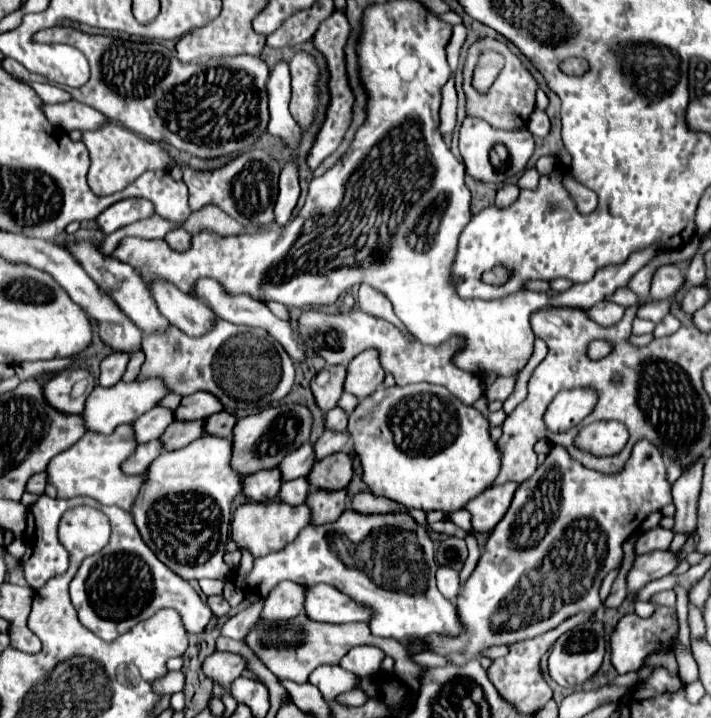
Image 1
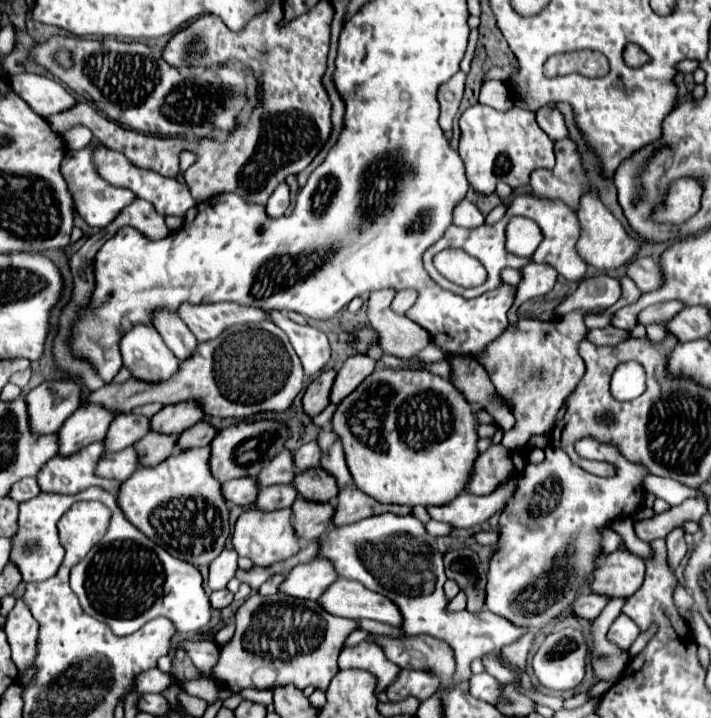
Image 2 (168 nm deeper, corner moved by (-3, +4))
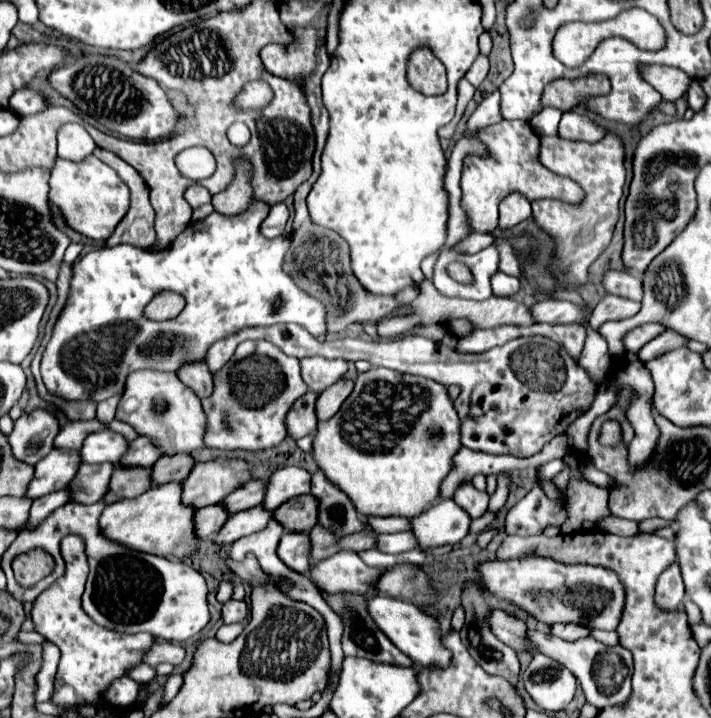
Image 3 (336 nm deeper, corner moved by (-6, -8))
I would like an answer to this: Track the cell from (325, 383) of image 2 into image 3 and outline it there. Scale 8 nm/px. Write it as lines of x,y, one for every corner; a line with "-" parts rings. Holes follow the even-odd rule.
307,392
303,398
295,400
295,404
291,406
291,410
287,412
287,434
295,440
313,434
317,428
317,416
315,416
315,400
317,394
315,392

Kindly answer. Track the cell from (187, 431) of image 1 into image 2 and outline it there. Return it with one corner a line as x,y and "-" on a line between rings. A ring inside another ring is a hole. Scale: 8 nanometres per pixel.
148,432
142,440
138,440
134,446
138,450
140,466
154,466
162,462
164,458
174,454
178,436
164,436
160,432

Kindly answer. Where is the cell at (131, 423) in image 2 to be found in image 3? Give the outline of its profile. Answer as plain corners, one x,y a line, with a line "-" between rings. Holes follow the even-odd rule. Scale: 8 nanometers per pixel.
111,430
103,432
91,432
83,440
81,448
81,462
87,464
101,464
101,462
119,462
119,458
127,452
127,440
121,434
115,434

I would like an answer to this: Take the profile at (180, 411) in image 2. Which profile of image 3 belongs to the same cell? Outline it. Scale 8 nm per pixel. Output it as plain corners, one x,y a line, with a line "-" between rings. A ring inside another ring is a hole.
139,436
133,442
129,442
129,448
123,454
123,460
119,464
131,464
131,468
135,468
135,464
139,464
139,468
151,468
159,460
159,456
161,454
151,444
151,440
145,436

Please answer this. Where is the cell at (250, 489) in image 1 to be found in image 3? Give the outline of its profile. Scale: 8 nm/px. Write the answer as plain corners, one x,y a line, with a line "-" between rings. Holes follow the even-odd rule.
221,504
199,508
195,512
195,536
205,540
205,538
217,534
221,530
221,526
227,522
227,518
229,518
229,514

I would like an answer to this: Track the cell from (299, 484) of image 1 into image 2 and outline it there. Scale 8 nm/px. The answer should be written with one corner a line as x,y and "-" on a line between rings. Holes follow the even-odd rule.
268,486
260,488
260,496
256,500
256,506
262,510
280,510
280,508
290,508
296,500
296,488
290,486

